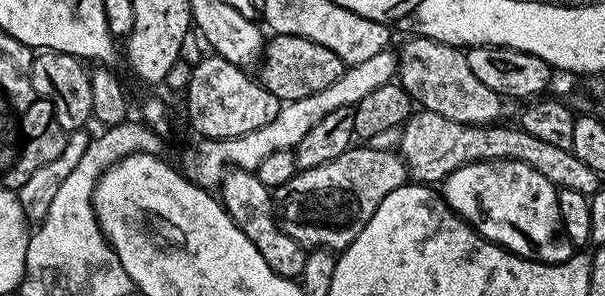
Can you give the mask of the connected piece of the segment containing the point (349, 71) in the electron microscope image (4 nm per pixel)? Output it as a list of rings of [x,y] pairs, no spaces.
[[[385,49],[378,52],[375,56],[370,56],[367,60],[363,60],[363,64],[355,64],[354,66],[346,66],[343,76],[339,76],[339,80],[335,80],[335,84],[329,85],[328,88],[322,88],[320,92],[315,92],[315,96],[303,96],[303,100],[295,100],[294,102],[286,102],[282,105],[279,116],[275,116],[275,120],[271,120],[271,124],[263,124],[263,128],[255,128],[255,132],[247,132],[243,136],[235,136],[234,138],[201,138],[194,144],[193,150],[189,150],[185,154],[185,166],[183,165],[183,173],[189,181],[197,186],[206,188],[220,187],[221,180],[230,167],[237,167],[243,170],[256,172],[263,160],[279,149],[293,150],[303,136],[315,128],[319,120],[323,116],[327,116],[329,112],[335,108],[347,108],[348,106],[356,106],[359,100],[363,100],[363,96],[367,96],[367,92],[375,92],[375,88],[383,88],[383,84],[394,81],[397,78],[397,54],[392,49]]]

